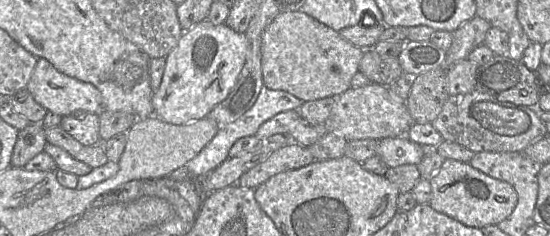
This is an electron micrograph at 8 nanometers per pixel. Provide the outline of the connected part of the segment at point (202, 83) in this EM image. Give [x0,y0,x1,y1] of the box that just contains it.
[152,19,247,125]

